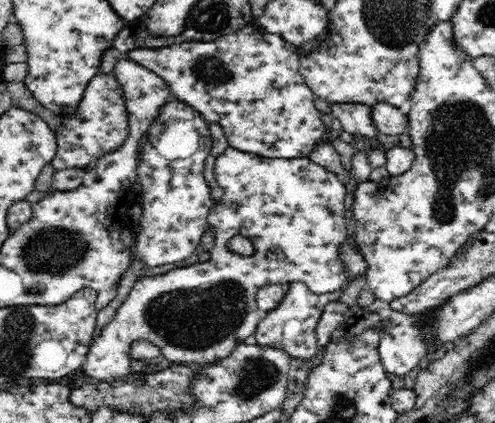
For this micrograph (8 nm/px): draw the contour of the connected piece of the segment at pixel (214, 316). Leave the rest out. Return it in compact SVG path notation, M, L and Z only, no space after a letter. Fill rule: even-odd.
M231 146L213 161L213 166L215 168L214 176L216 177L216 182L224 189L224 194L215 200L213 207L208 212L208 216L206 216L209 225L208 228L212 229L216 235L215 244L209 250L211 254L210 259L185 267L176 267L163 274L138 278L132 290L128 293L128 296L125 297L125 299L121 301L120 306L116 308L112 320L101 326L100 333L97 334L97 337L89 348L83 364L83 371L88 376L97 378L99 382L125 381L132 374L132 365L129 356L131 344L140 339L146 340L160 348L160 352L164 355L164 358L175 364L185 365L188 362L194 362L202 365L206 364L206 361L220 361L222 357L226 357L232 352L233 347L237 343L242 343L248 336L252 336L252 334L256 332L258 323L266 316L266 313L258 308L255 299L258 288L268 284L282 284L287 286L292 282L302 282L312 291L312 294L327 295L328 293L340 290L342 286L348 284L346 265L344 265L344 261L340 259L340 248L342 248L342 244L344 244L347 239L346 222L344 219L346 206L343 205L344 187L336 173L324 169L324 166L310 161L308 157L297 157L296 159L267 158L259 156L258 153L241 152L239 149L232 148ZM236 237L246 237L253 242L255 249L250 256L236 254L230 249L229 240Z

